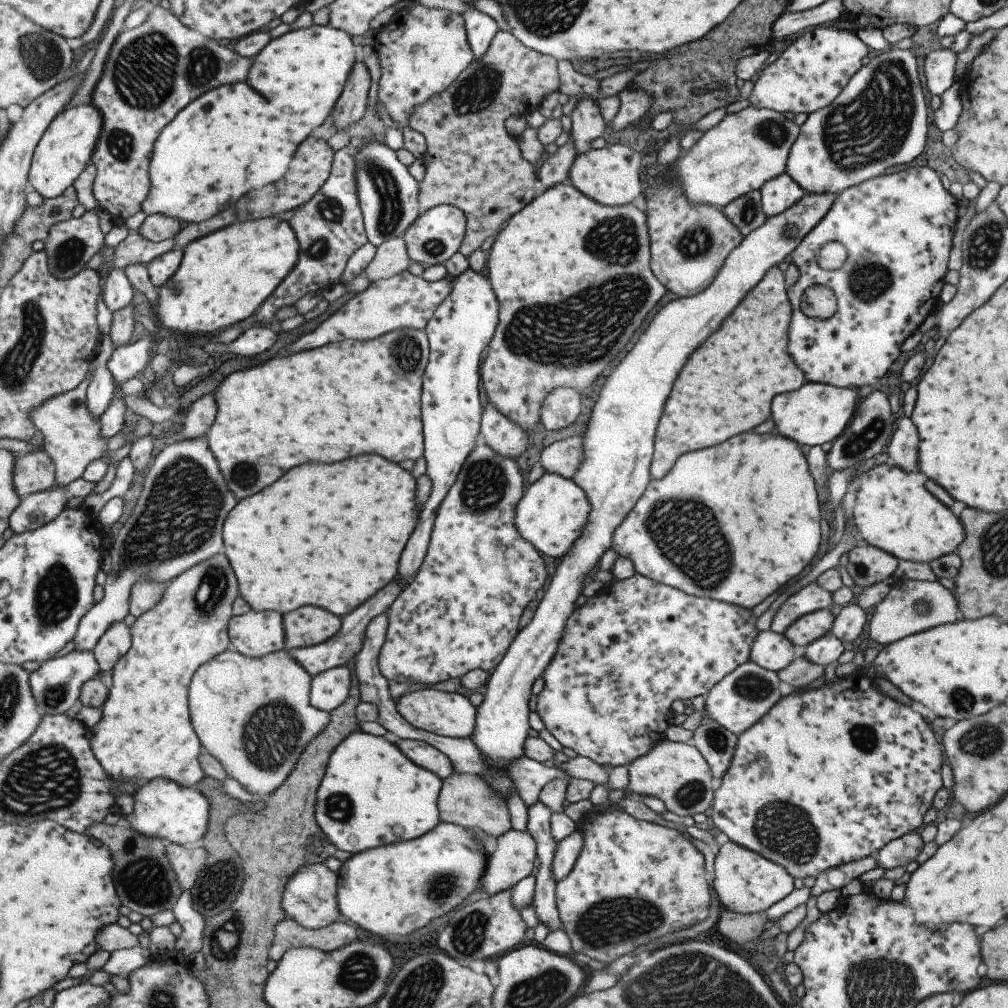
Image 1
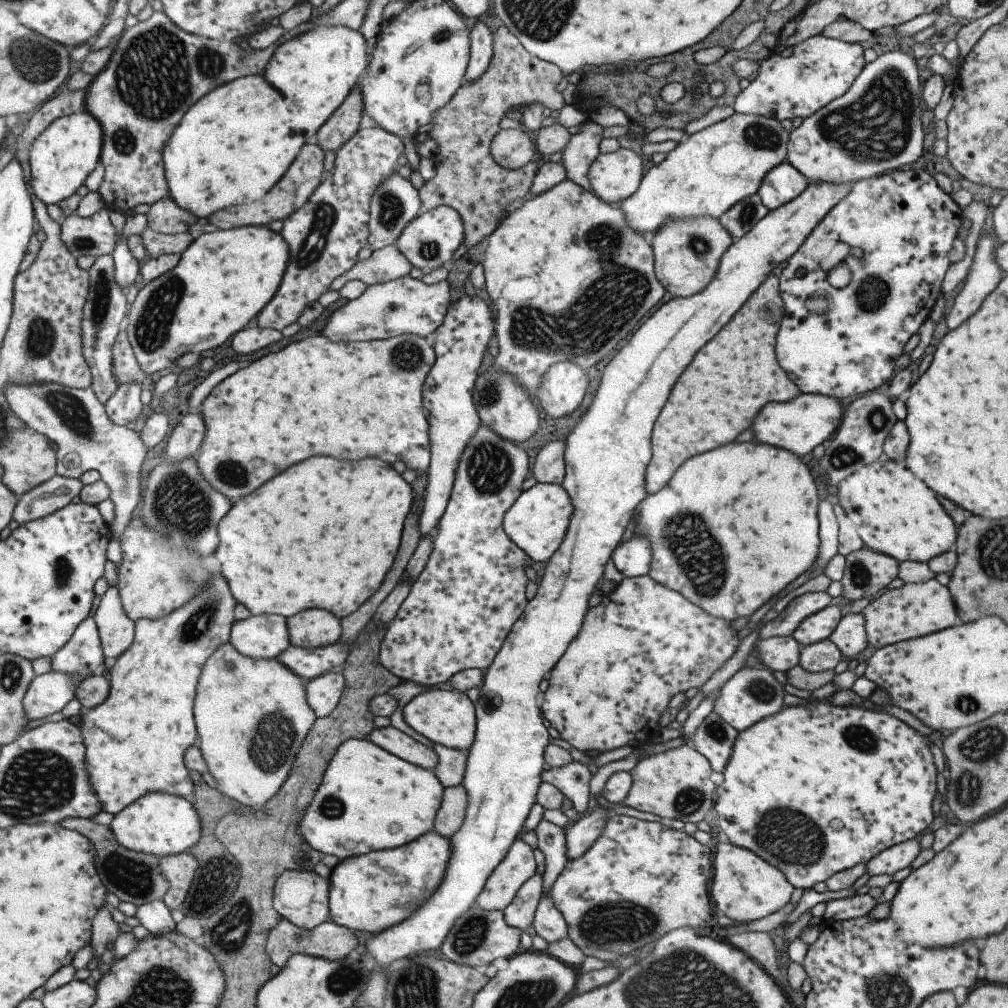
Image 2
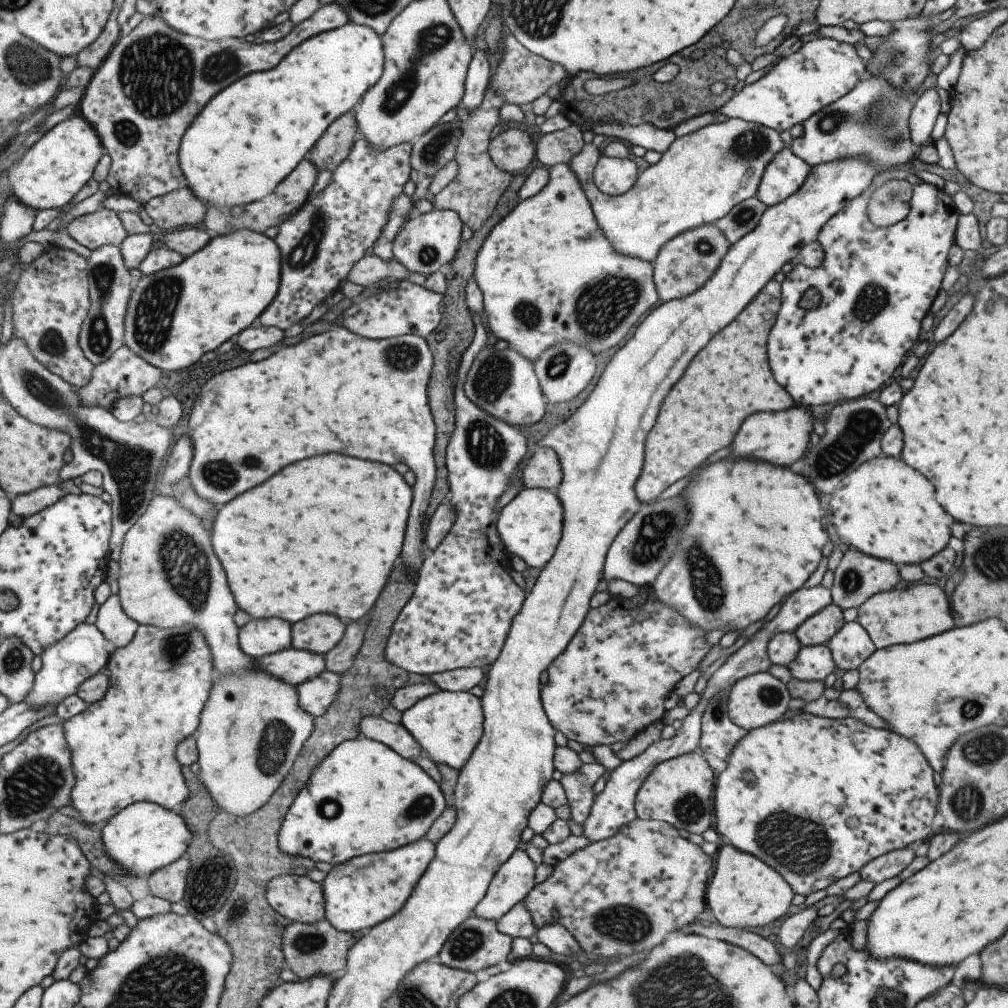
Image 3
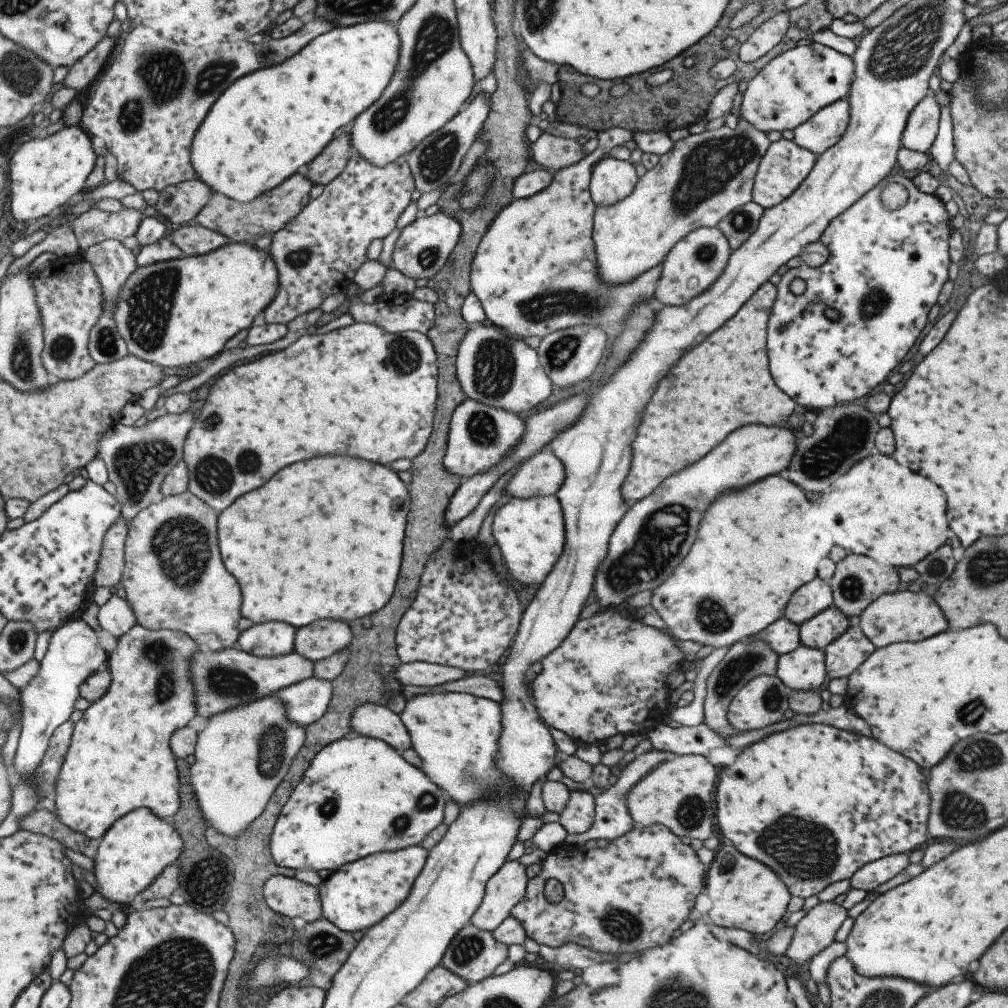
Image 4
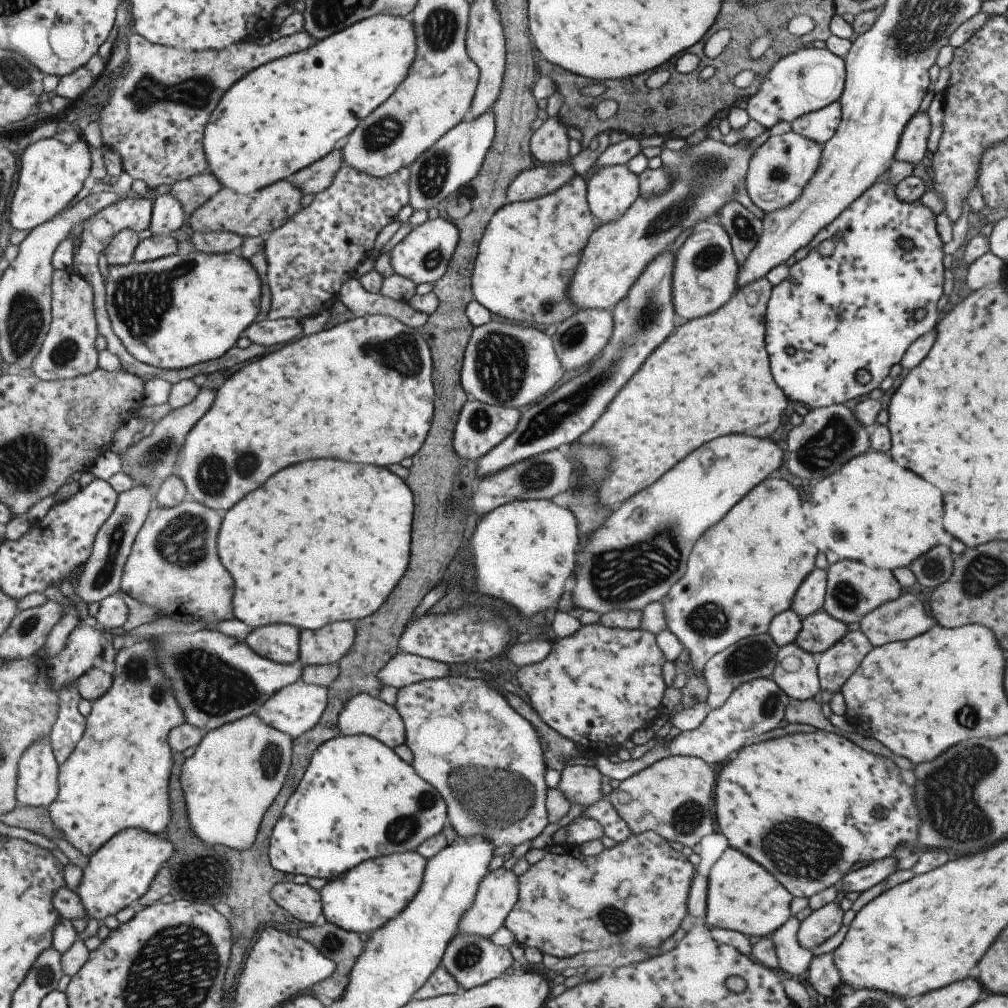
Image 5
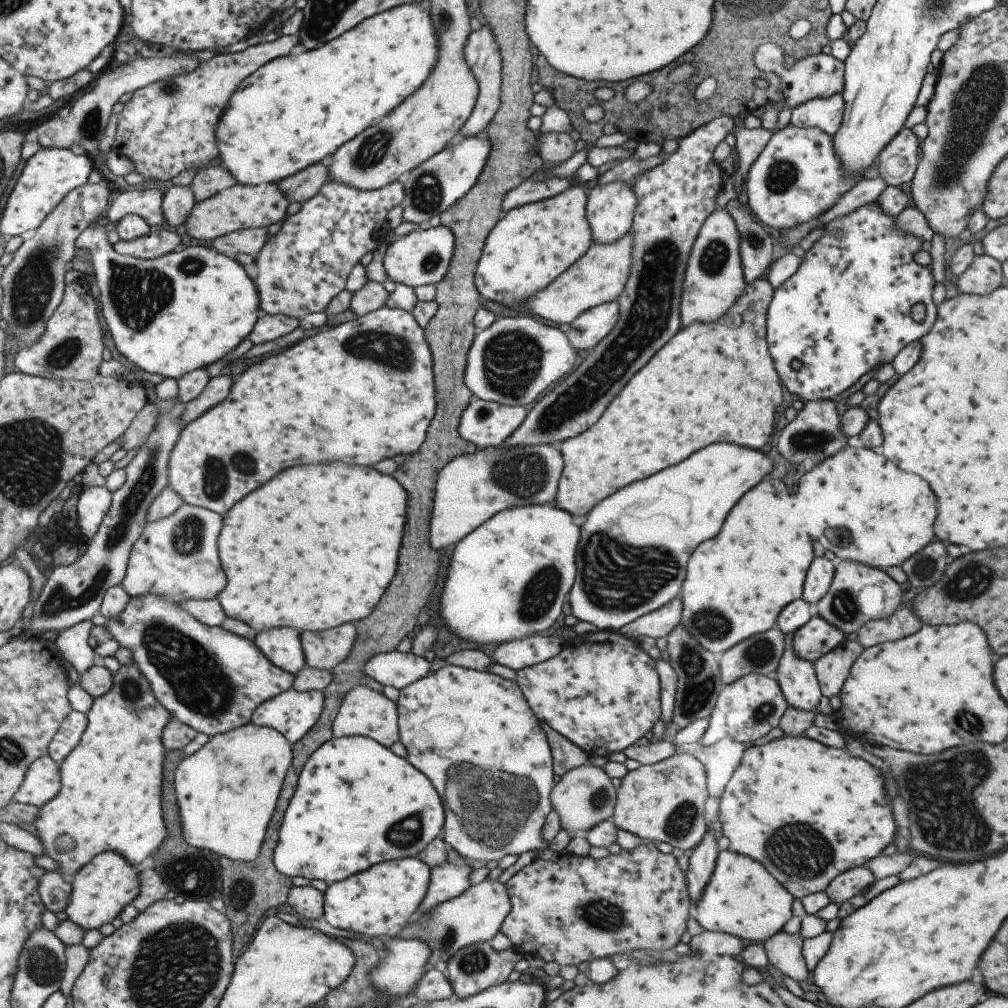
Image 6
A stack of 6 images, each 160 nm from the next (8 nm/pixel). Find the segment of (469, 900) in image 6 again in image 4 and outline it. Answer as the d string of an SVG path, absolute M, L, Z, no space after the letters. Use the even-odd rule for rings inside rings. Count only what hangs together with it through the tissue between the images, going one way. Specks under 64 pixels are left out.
M507 859L484 886L484 895L471 915L469 924L479 930L492 931L523 898L529 880L518 859Z

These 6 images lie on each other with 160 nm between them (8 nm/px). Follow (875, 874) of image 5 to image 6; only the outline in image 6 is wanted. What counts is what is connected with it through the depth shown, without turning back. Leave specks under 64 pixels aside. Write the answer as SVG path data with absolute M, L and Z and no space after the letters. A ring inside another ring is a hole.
M853 867L833 877L824 891L830 902L840 905L852 896L859 894L861 890L865 890L873 881L875 881L875 877L867 867Z

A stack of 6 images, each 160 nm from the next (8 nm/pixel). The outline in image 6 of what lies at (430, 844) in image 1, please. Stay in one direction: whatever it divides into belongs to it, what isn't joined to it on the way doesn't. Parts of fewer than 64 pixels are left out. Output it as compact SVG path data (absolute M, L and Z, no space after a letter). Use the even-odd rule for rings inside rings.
M403 857L382 862L327 886L323 918L335 927L352 930L363 937L389 940L401 933L414 917L429 882L429 868L422 859Z

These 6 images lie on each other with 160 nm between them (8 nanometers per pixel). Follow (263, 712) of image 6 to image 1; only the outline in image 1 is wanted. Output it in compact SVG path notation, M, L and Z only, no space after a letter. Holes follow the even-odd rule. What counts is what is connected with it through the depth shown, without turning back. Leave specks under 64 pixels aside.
M347 664L318 674L312 685L311 704L330 713L338 709L350 697L353 674Z

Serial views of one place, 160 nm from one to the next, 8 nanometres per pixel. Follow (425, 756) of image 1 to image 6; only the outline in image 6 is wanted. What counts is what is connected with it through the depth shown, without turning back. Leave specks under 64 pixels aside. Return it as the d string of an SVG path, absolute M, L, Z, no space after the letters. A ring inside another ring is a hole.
M359 685L346 694L333 729L335 737L365 735L390 747L398 740L398 709L394 702L380 692L380 688Z

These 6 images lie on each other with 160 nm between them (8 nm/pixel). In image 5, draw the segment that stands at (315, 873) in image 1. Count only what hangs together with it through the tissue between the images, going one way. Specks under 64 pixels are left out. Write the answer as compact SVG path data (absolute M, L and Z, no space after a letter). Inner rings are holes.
M279 882L273 886L271 894L279 906L303 923L316 924L324 914L321 891L313 886Z

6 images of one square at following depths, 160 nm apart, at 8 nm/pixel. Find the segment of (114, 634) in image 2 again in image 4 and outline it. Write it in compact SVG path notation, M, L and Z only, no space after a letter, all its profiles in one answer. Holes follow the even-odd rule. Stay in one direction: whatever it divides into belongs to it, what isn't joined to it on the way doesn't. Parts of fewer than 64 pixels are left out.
M112 595L111 600L104 604L99 612L99 622L105 630L109 630L119 639L138 624L138 618L127 600L123 600L121 596Z

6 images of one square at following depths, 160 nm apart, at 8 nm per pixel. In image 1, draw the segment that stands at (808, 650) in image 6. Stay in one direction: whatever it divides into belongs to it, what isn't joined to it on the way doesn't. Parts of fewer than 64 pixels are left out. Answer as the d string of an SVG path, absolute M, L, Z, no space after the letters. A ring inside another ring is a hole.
M828 609L816 610L815 612L796 618L782 632L782 635L793 646L805 646L817 640L823 634L830 632L834 616Z

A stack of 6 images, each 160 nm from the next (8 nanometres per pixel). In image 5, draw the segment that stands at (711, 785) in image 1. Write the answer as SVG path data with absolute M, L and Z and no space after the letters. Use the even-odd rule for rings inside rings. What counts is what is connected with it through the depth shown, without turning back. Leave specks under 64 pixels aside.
M671 755L620 781L605 799L625 821L631 833L653 831L667 842L692 847L713 832L715 773L716 768L699 757Z

